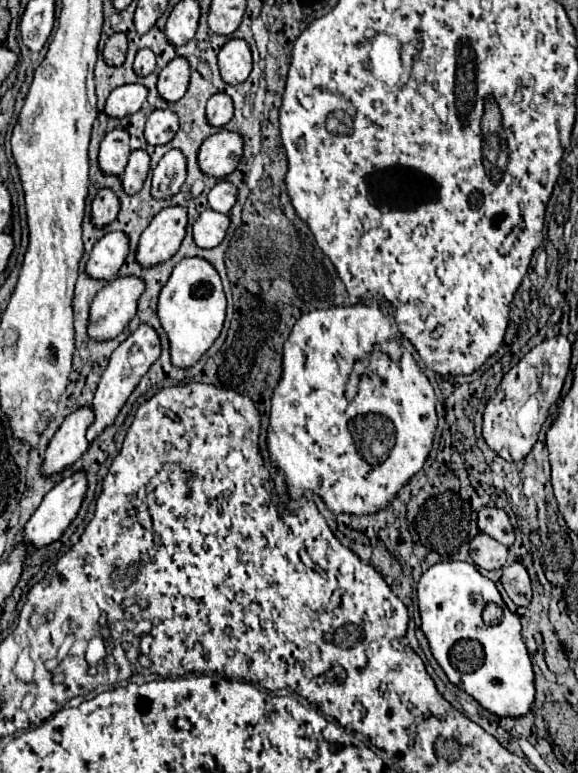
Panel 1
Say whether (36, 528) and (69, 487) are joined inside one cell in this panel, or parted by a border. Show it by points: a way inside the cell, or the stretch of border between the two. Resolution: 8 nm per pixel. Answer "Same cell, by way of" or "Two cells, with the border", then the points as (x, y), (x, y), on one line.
Same cell, by way of (50, 506)

